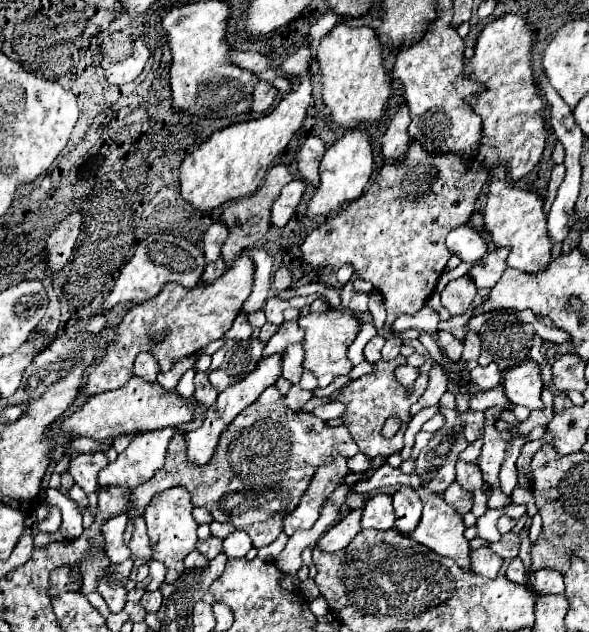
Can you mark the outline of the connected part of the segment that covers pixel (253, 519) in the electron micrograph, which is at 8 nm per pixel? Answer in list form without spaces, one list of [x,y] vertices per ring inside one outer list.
[[[269,386],[253,406],[223,430],[209,464],[195,466],[186,459],[186,447],[185,433],[178,431],[169,442],[165,466],[157,470],[149,484],[133,492],[135,508],[127,512],[129,526],[125,542],[133,534],[133,516],[143,514],[157,492],[171,486],[185,486],[193,496],[193,504],[211,510],[217,522],[231,522],[237,530],[247,532],[255,548],[269,546],[283,532],[283,518],[297,508],[317,466],[331,462],[337,454],[355,456],[359,452],[343,424],[329,428],[315,414],[293,412],[275,386]]]

